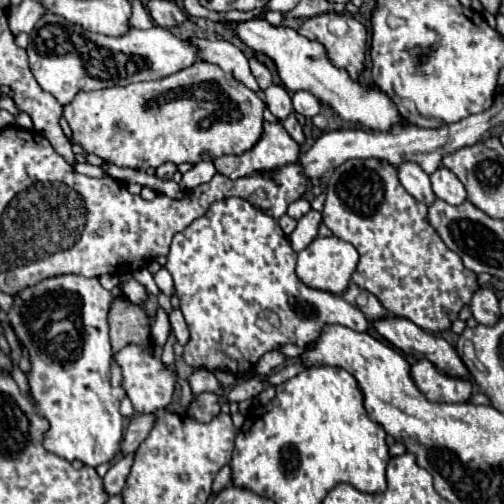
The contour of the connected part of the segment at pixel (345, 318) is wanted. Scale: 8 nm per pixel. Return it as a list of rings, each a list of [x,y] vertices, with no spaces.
[[[230,197],[216,201],[204,217],[192,221],[184,231],[180,231],[172,241],[168,263],[164,267],[174,279],[180,309],[190,329],[184,359],[194,369],[214,371],[222,367],[230,369],[234,375],[244,375],[266,351],[278,349],[278,345],[294,343],[298,347],[306,347],[318,337],[322,325],[326,323],[342,325],[360,333],[368,329],[368,319],[356,305],[346,303],[340,295],[306,287],[296,277],[296,253],[290,249],[290,243],[276,219],[252,207],[244,199]]]

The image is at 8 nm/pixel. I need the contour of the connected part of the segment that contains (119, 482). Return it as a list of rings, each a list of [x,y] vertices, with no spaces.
[[[130,453],[130,455],[118,459],[118,461],[114,463],[114,467],[104,475],[104,479],[106,479],[106,491],[108,491],[110,495],[116,495],[116,493],[122,491],[122,487],[124,487],[124,483],[126,483],[126,477],[128,477],[128,473],[130,473],[132,461],[134,461],[134,455]]]

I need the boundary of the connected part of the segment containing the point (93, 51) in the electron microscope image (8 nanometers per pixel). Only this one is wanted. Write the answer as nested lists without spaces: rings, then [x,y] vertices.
[[[46,13],[30,31],[30,45],[26,51],[34,79],[44,91],[52,93],[60,105],[68,105],[80,91],[166,77],[196,61],[194,45],[188,45],[162,27],[150,27],[146,31],[130,29],[120,37],[108,37],[90,33],[52,13]]]

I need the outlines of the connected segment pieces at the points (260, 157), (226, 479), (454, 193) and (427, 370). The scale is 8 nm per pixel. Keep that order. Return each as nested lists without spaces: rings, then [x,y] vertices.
[[[280,121],[264,123],[262,135],[256,145],[242,155],[222,155],[214,159],[218,173],[238,179],[256,171],[272,171],[276,167],[294,163],[300,155],[298,143],[286,133]]]
[[[222,467],[222,469],[220,469],[220,473],[218,473],[218,475],[216,475],[216,479],[214,479],[212,495],[220,493],[222,489],[226,489],[226,487],[228,487],[228,483],[230,483],[230,467]]]
[[[438,167],[430,175],[430,181],[432,181],[432,189],[438,199],[442,199],[450,205],[460,205],[462,201],[466,201],[466,189],[450,169]]]
[[[420,359],[412,363],[410,377],[422,389],[428,401],[446,401],[446,403],[464,403],[472,393],[472,381],[456,379],[446,373],[440,373],[430,361]]]

